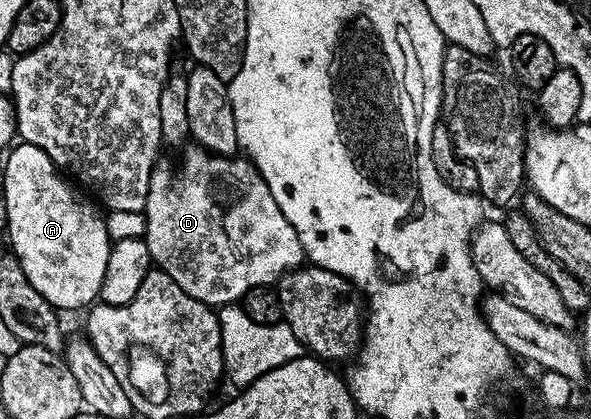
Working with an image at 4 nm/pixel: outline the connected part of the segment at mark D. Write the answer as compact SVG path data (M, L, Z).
M199 147L185 148L183 153L180 178L173 183L172 189L153 187L146 199L143 215L148 222L143 240L155 268L170 275L186 295L213 307L232 307L251 289L260 285L275 286L284 274L305 264L304 248L294 227L286 215L282 215L278 203L274 203L274 195L270 195L266 179L262 179L247 157L217 155Z

